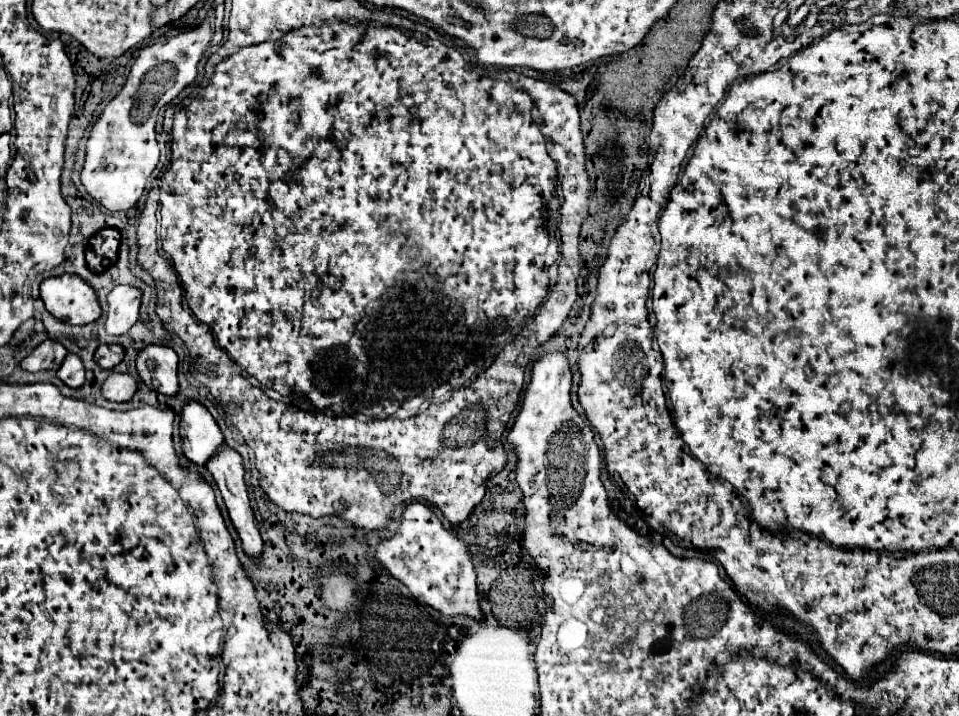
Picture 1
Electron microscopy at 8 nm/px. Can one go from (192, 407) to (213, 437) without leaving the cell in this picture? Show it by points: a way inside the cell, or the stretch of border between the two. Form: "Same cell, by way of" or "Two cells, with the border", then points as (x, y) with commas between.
Same cell, by way of (198, 425)

